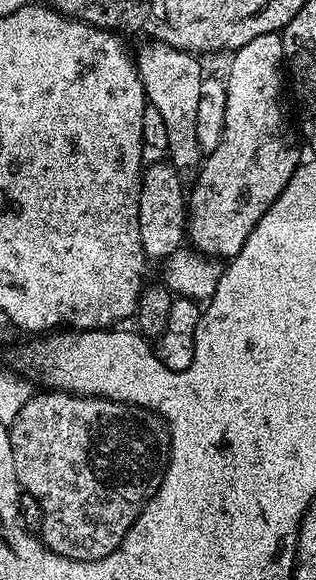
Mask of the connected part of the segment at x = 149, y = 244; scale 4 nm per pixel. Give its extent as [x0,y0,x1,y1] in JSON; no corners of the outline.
[140,161,188,260]

